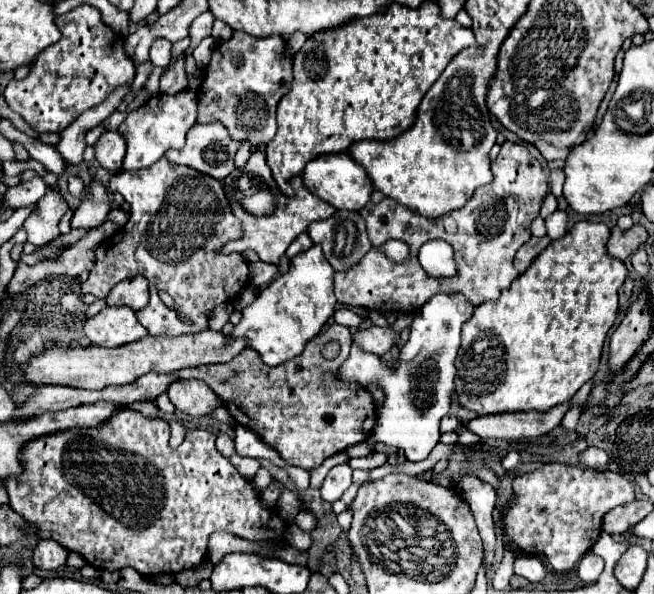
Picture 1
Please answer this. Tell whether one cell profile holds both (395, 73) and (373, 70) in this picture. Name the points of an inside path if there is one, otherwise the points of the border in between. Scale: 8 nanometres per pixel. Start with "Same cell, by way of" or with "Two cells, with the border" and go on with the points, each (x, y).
Same cell, by way of (385, 74)

